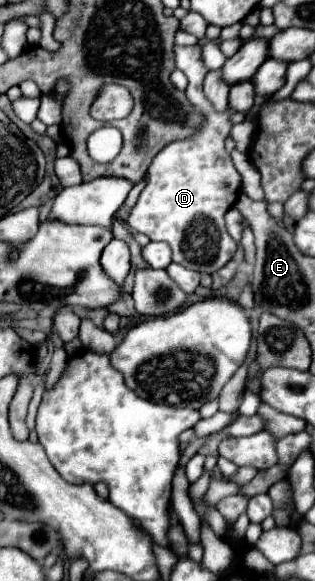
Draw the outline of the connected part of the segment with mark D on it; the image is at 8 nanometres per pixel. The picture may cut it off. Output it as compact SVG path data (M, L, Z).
M175 45L173 51L177 69L189 79L185 95L203 115L203 123L193 135L189 135L189 139L177 139L155 155L147 171L147 185L141 191L127 223L137 233L145 233L151 241L169 243L175 263L199 273L215 273L235 255L237 249L237 243L225 229L223 215L237 201L241 175L235 171L231 157L223 147L231 129L229 113L213 111L203 95L203 79L209 69L203 63L201 47Z

